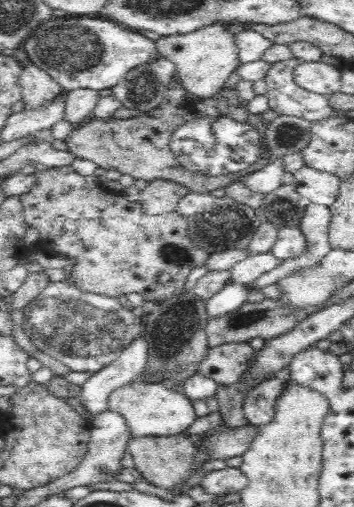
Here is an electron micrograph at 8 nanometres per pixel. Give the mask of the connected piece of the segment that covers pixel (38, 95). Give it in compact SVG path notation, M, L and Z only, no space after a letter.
M28 62L22 65L19 83L19 98L23 102L24 111L35 111L43 105L49 105L63 93L44 71Z

